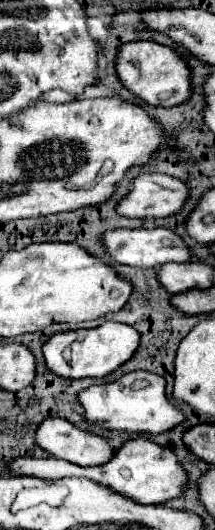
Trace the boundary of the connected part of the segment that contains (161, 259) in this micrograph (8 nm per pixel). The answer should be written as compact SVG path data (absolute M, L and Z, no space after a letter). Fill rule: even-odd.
M115 228L107 230L101 236L101 242L109 254L111 260L117 264L127 264L127 266L137 266L137 268L155 268L167 262L189 262L191 254L187 246L181 242L177 234L173 234L167 228Z

